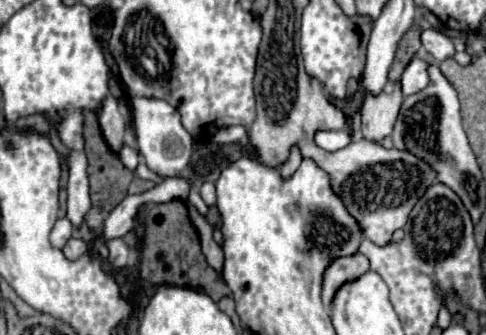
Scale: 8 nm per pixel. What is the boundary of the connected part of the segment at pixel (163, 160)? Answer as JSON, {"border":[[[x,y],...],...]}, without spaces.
{"border":[[[132,97],[132,115],[138,139],[138,153],[146,159],[146,165],[162,177],[174,177],[176,173],[180,173],[188,165],[192,155],[192,137],[182,127],[180,113],[164,99]]]}

